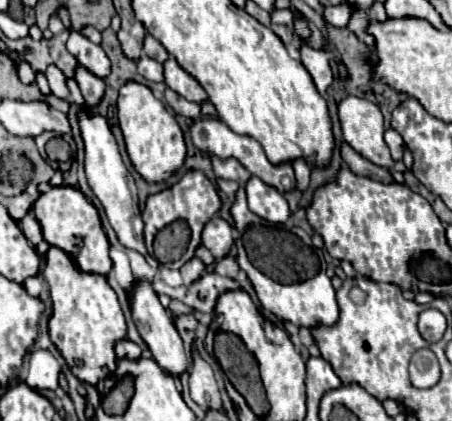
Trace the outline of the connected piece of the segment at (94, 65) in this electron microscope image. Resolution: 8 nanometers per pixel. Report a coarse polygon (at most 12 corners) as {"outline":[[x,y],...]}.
{"outline":[[72,31],[68,51],[96,77],[110,73],[100,45]]}

